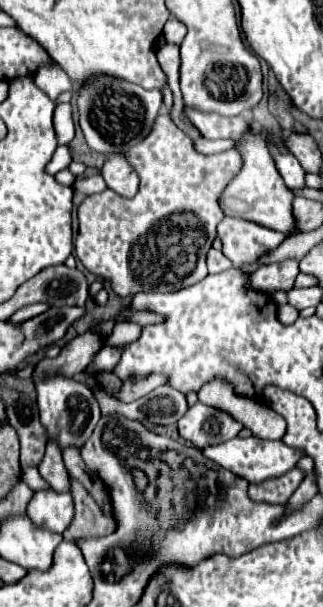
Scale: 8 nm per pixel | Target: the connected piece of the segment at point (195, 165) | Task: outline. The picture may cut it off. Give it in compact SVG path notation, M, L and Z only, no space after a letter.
M162 113L158 115L150 135L132 147L126 153L126 159L140 177L140 189L134 199L124 199L112 191L102 191L84 199L78 207L80 231L74 243L78 259L90 273L110 281L110 287L120 297L130 297L140 291L172 293L202 281L208 275L206 255L216 239L216 227L224 219L218 199L226 189L226 183L230 183L242 167L240 151L230 149L216 155L202 155L194 149L192 139L174 125L170 115Z

